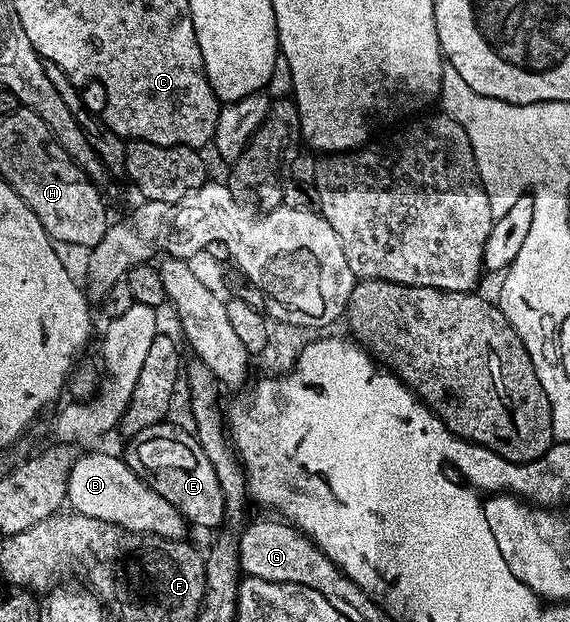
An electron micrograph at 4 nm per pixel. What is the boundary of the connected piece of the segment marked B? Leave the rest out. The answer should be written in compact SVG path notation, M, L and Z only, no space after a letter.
M93 450L77 456L68 474L67 504L73 512L103 523L116 524L128 532L146 533L168 540L181 540L186 521L180 511L140 479L121 456Z

